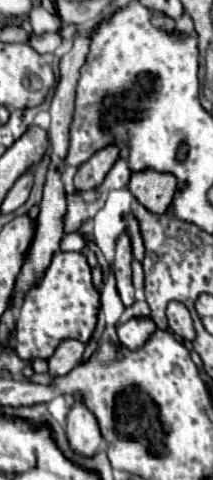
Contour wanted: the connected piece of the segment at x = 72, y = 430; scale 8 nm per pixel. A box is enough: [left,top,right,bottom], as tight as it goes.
[67,401,103,457]

